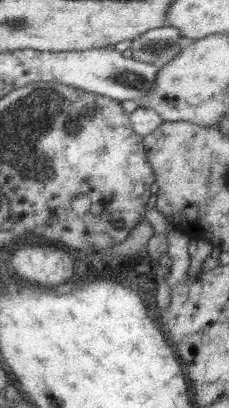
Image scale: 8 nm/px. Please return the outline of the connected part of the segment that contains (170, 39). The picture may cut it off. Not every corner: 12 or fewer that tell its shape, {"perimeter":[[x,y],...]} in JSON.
{"perimeter":[[170,26],[131,40],[131,57],[160,68],[189,38]]}

